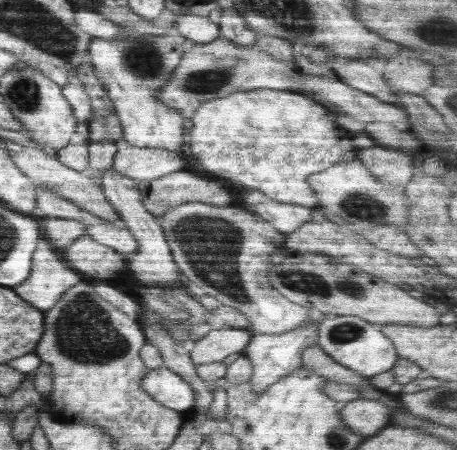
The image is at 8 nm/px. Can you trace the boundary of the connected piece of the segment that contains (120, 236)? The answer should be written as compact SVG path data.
M107 223L102 225L86 226L86 236L91 236L96 244L106 244L114 251L130 256L136 251L137 243L124 226Z

